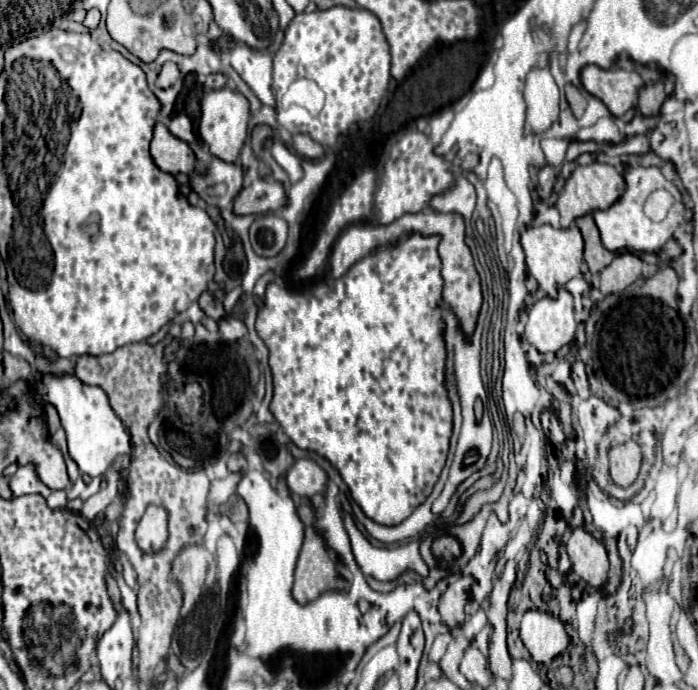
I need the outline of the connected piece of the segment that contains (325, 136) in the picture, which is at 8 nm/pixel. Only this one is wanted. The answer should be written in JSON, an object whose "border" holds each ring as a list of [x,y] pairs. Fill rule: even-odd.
{"border":[[[332,7],[326,11],[296,15],[286,29],[280,51],[274,55],[272,89],[278,99],[278,123],[292,135],[310,135],[324,147],[334,147],[340,133],[344,133],[352,123],[372,119],[388,89],[388,83],[390,49],[382,33],[382,25],[376,15],[360,7]],[[302,77],[316,81],[326,93],[326,105],[318,117],[280,107],[280,99],[288,85]]]}

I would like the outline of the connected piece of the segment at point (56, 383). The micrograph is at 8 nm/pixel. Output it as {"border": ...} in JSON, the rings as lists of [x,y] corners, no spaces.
{"border":[[[76,375],[64,377],[44,377],[42,383],[32,381],[42,395],[44,403],[52,403],[58,409],[62,427],[68,435],[68,451],[70,457],[78,463],[80,471],[98,477],[104,475],[106,469],[116,461],[116,457],[132,451],[130,435],[118,415],[112,411],[106,393],[100,387],[84,385]]]}

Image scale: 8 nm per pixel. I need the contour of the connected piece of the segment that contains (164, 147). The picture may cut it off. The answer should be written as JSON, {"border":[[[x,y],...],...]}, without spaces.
{"border":[[[158,123],[154,129],[154,139],[150,145],[150,153],[156,161],[156,165],[166,173],[192,173],[196,169],[196,155],[188,147],[186,141],[174,137],[172,133],[166,133],[164,125]]]}

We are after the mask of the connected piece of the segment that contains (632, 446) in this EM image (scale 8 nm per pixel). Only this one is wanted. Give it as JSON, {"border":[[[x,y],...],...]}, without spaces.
{"border":[[[636,441],[610,449],[610,475],[618,487],[628,487],[636,481],[642,465],[642,451]]]}

